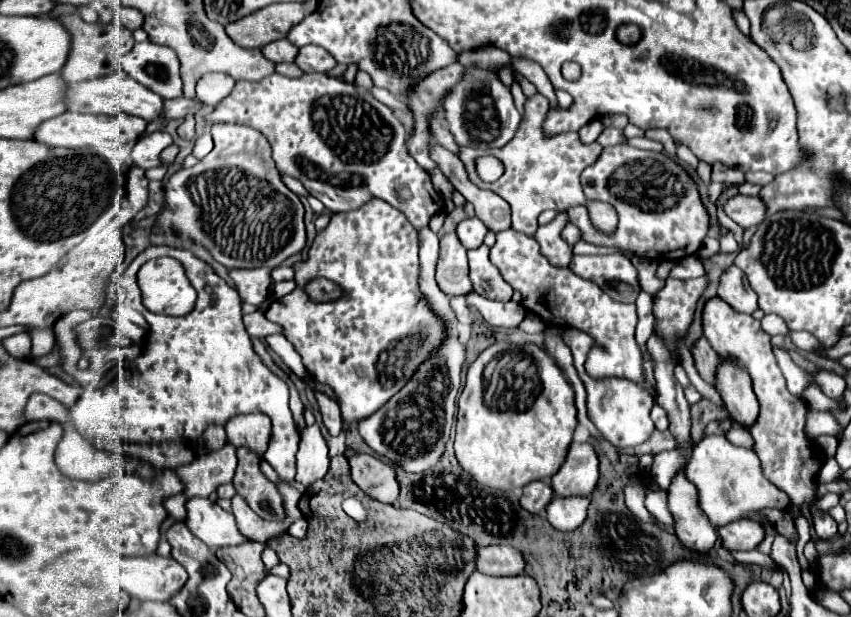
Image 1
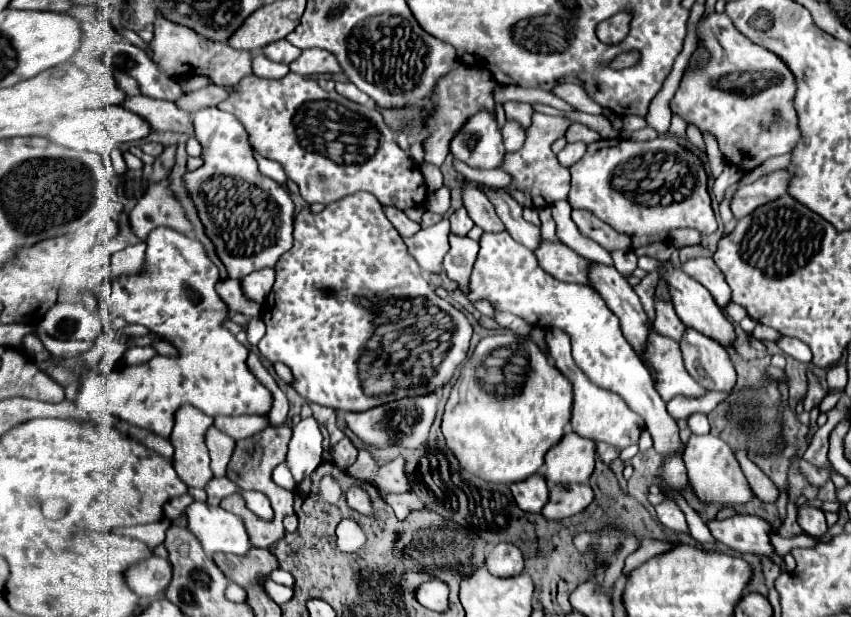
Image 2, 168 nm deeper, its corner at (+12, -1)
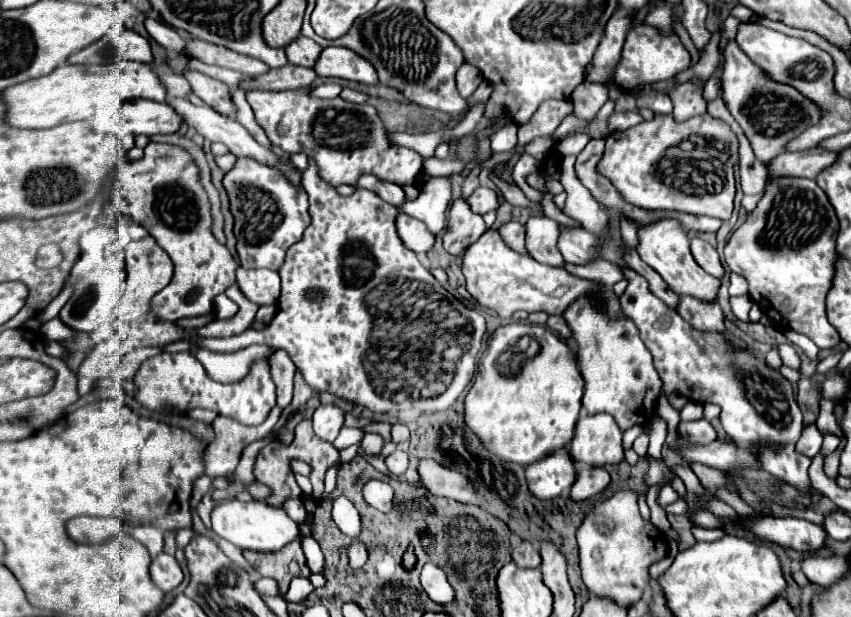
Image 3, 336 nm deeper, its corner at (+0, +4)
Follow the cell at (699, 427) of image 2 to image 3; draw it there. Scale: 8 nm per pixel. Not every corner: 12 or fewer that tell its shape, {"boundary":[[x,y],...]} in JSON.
{"boundary":[[687,401],[681,409],[683,421],[703,419],[703,405]]}

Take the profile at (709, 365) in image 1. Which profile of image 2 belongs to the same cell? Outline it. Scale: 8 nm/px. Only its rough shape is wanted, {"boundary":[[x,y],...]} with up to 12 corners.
{"boundary":[[655,296],[655,322],[659,334],[677,342],[685,324],[671,302]]}

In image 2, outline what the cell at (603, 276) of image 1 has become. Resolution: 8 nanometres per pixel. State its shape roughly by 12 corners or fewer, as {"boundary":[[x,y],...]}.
{"boundary":[[541,238],[537,264],[561,282],[585,282],[585,262],[565,244]]}

